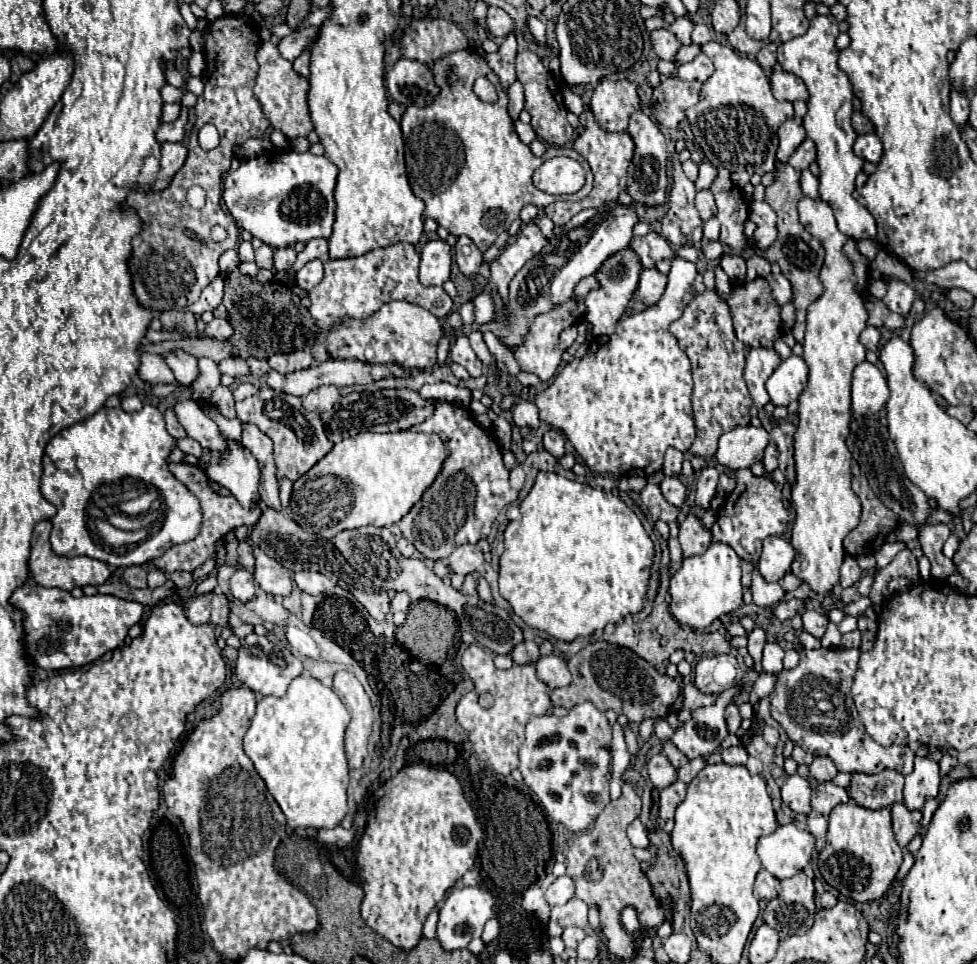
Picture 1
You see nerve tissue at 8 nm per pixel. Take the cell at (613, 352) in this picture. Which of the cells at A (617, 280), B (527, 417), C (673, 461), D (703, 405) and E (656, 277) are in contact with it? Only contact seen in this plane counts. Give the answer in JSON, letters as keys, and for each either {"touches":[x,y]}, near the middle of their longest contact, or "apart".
{"A":{"touches":[612,332]},"B":{"touches":[538,409]},"C":{"touches":[667,449]},"D":{"touches":[690,370]},"E":{"touches":[662,294]}}

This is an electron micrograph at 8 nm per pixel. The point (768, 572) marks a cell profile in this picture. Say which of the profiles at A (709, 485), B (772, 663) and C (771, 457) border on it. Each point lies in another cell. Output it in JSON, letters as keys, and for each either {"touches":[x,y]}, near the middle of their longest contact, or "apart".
{"A":"apart","B":"apart","C":"apart"}

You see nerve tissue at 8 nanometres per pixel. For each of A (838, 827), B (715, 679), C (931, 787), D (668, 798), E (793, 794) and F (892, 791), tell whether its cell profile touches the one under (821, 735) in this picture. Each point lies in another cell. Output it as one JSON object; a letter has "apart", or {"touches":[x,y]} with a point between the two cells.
{"A":"apart","B":"apart","C":{"touches":[912,766]},"D":"apart","E":"apart","F":{"touches":[880,772]}}

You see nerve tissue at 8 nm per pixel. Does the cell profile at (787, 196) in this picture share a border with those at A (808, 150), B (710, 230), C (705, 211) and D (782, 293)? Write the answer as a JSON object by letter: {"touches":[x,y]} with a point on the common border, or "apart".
{"A":{"touches":[793,167]},"B":"apart","C":"apart","D":{"touches":[790,283]}}

